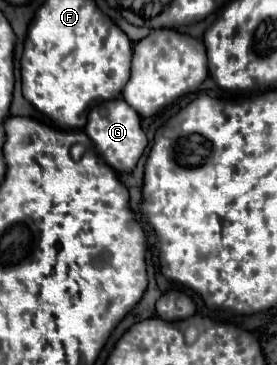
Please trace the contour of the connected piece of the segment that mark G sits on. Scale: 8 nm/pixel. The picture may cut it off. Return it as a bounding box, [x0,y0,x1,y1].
[85,99,147,173]

